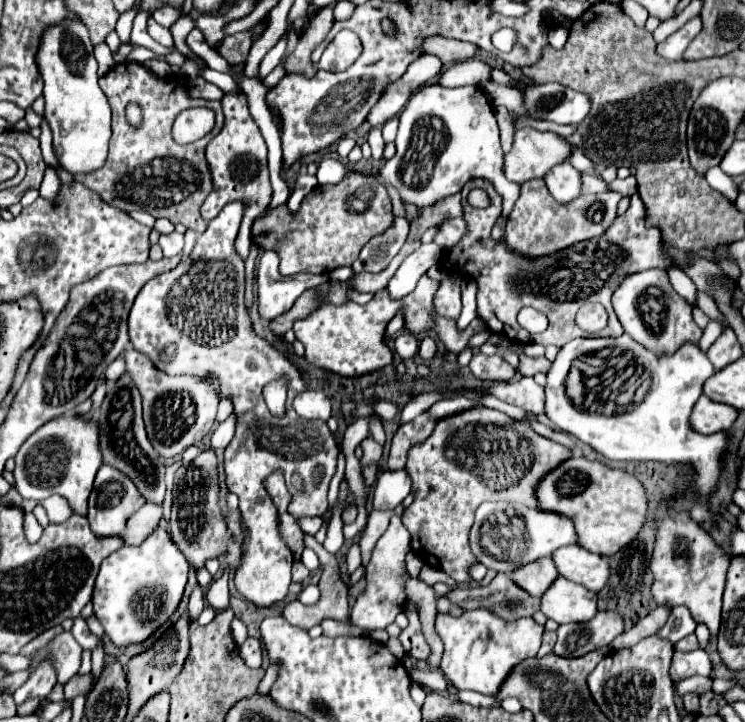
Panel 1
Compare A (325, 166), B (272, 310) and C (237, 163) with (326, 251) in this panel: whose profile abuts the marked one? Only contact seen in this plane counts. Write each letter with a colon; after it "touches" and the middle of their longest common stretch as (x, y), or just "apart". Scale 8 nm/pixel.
A: touches (338, 181)
B: touches (289, 275)
C: touches (252, 225)

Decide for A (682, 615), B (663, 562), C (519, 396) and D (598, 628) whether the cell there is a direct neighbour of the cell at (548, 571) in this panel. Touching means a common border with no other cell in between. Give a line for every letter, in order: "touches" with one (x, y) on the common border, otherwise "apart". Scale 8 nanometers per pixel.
A: apart
B: apart
C: apart
D: apart

